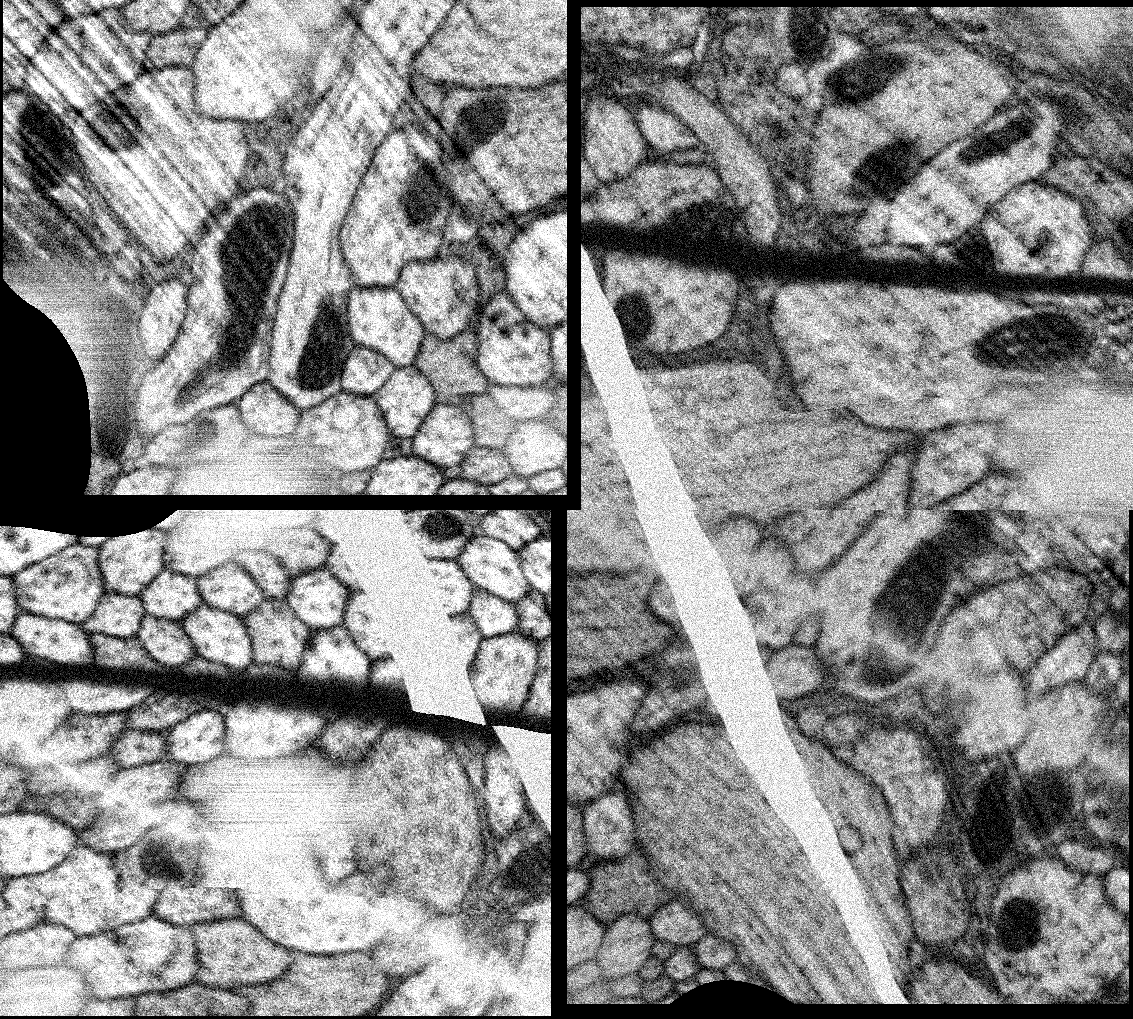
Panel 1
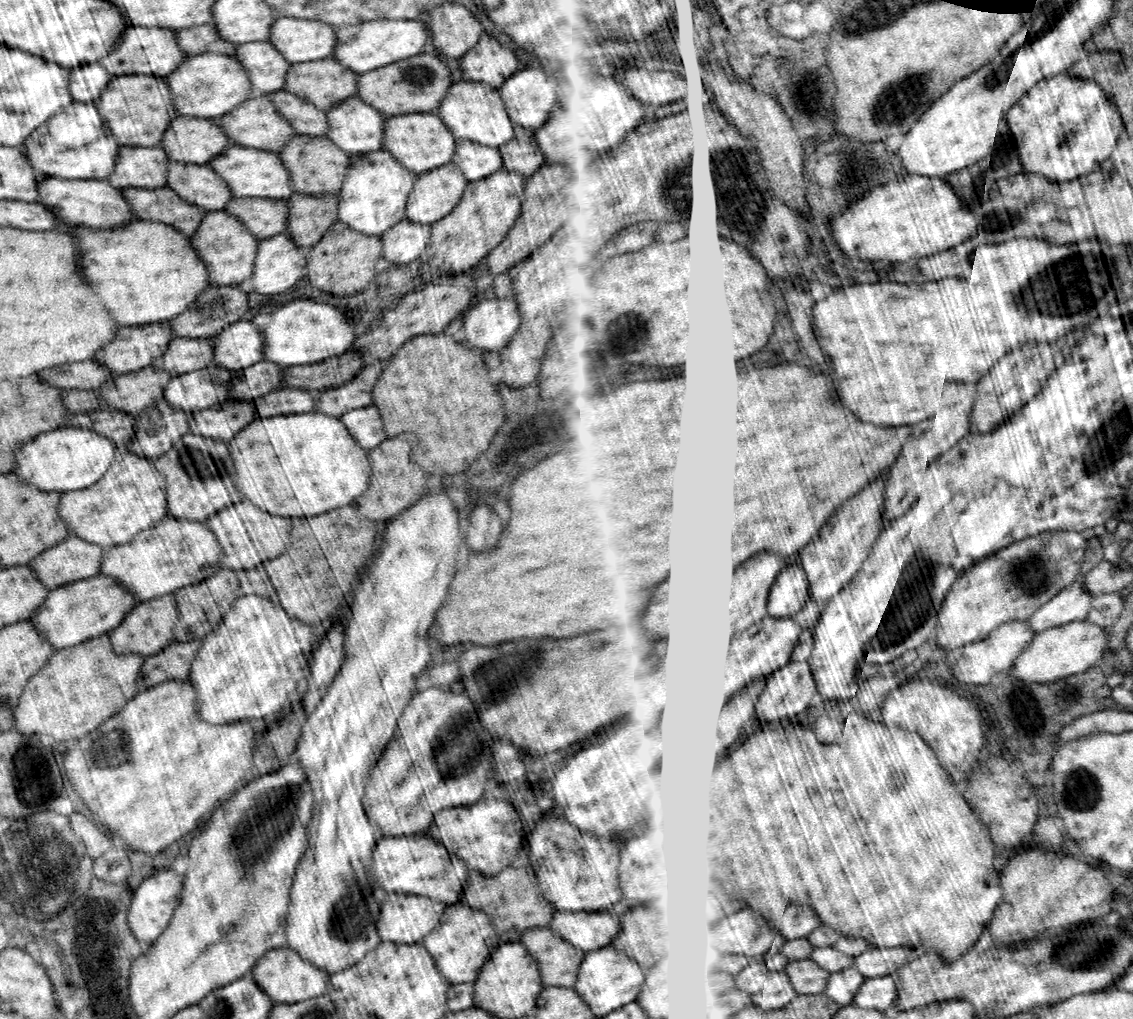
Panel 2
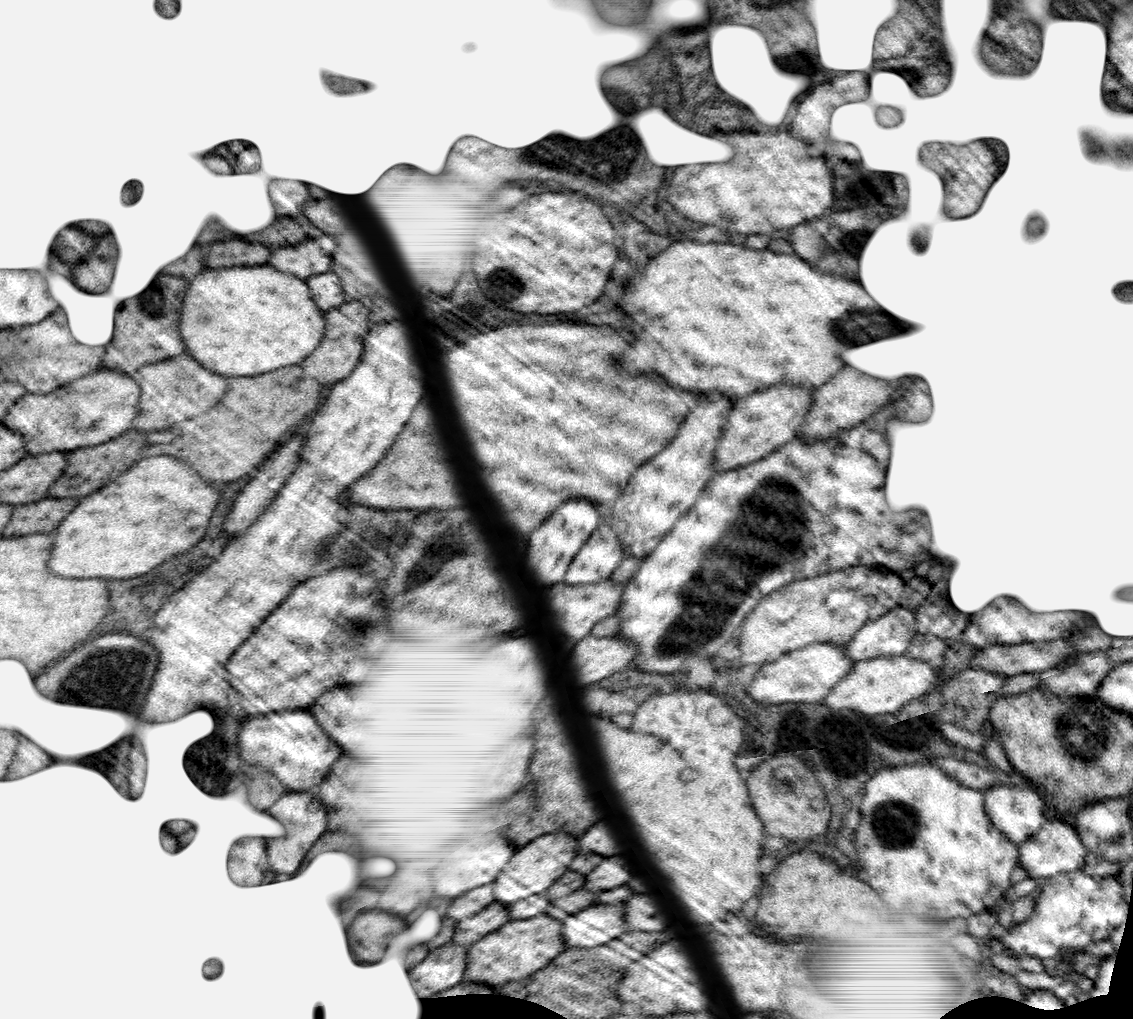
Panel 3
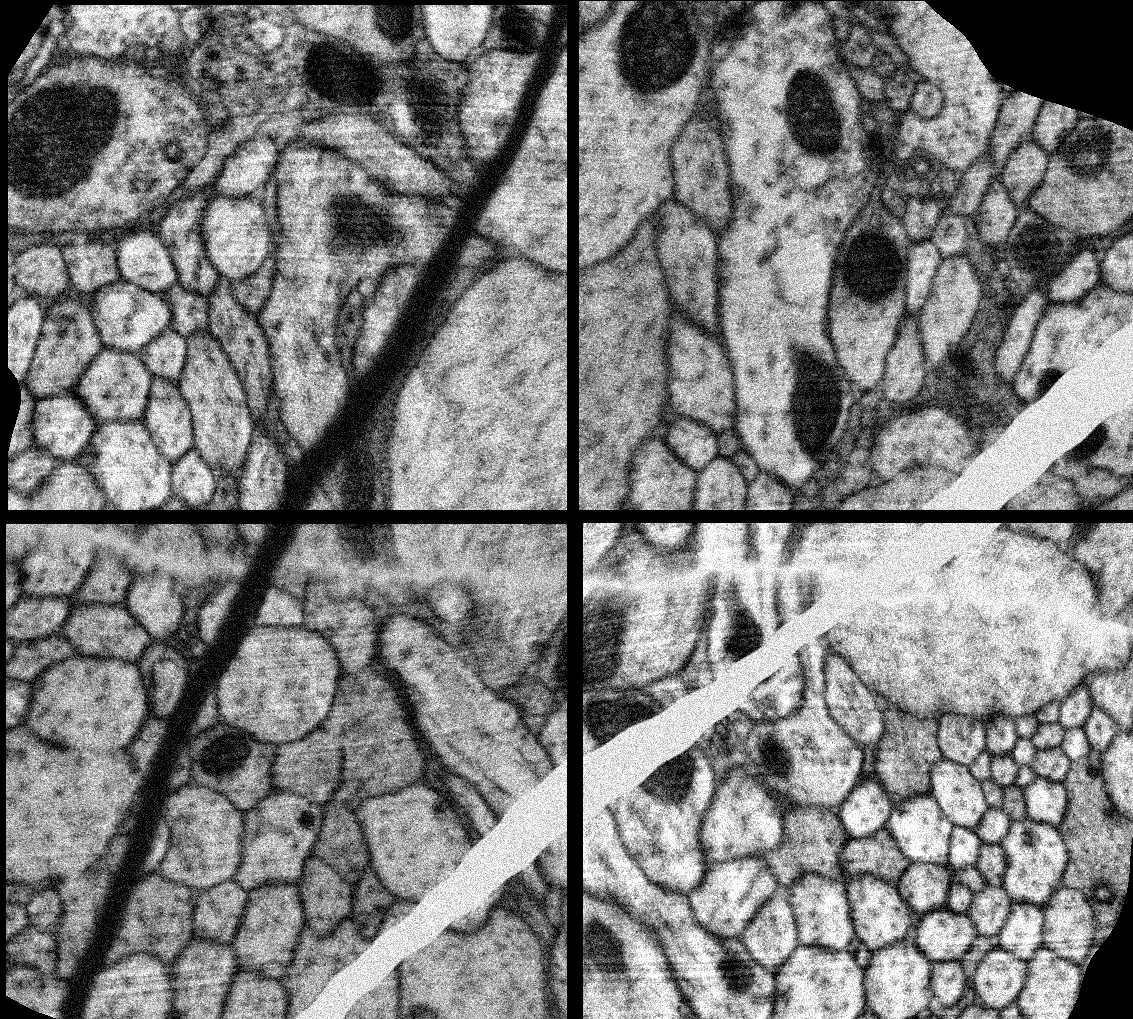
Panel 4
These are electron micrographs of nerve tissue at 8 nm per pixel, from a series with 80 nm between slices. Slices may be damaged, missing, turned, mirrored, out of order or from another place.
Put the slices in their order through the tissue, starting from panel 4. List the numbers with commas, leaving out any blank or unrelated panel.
4, 2, 1, 3

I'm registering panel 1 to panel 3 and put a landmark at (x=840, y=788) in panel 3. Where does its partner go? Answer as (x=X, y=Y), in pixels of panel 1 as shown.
(x=978, y=882)

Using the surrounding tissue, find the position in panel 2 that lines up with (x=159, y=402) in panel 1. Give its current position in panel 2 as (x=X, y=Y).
(x=162, y=985)

